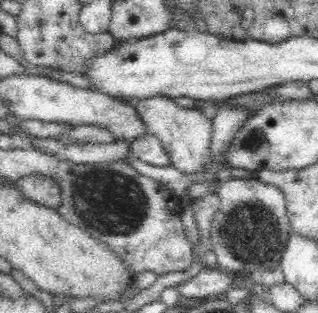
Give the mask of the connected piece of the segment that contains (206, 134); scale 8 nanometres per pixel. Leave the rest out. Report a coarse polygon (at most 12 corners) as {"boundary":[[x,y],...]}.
{"boundary":[[172,97],[133,101],[170,164],[210,162],[211,120]]}

